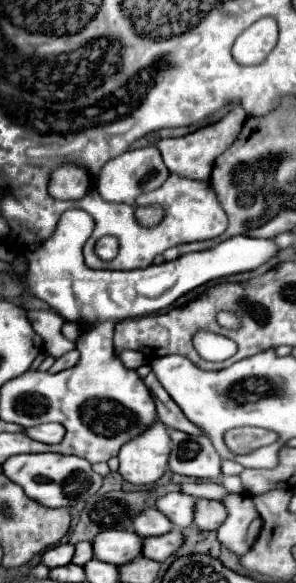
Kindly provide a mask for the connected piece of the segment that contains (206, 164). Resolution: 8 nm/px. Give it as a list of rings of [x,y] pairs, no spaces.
[[[236,106],[228,116],[224,116],[218,124],[212,124],[212,126],[206,126],[206,128],[200,128],[198,132],[192,132],[190,136],[182,136],[182,138],[166,138],[166,140],[160,140],[158,142],[158,150],[162,152],[162,158],[168,166],[170,172],[174,174],[180,174],[184,178],[194,178],[194,180],[208,180],[210,178],[210,172],[212,172],[212,164],[214,160],[224,152],[228,150],[240,130],[242,130],[242,124],[246,120],[246,114],[240,106]]]

